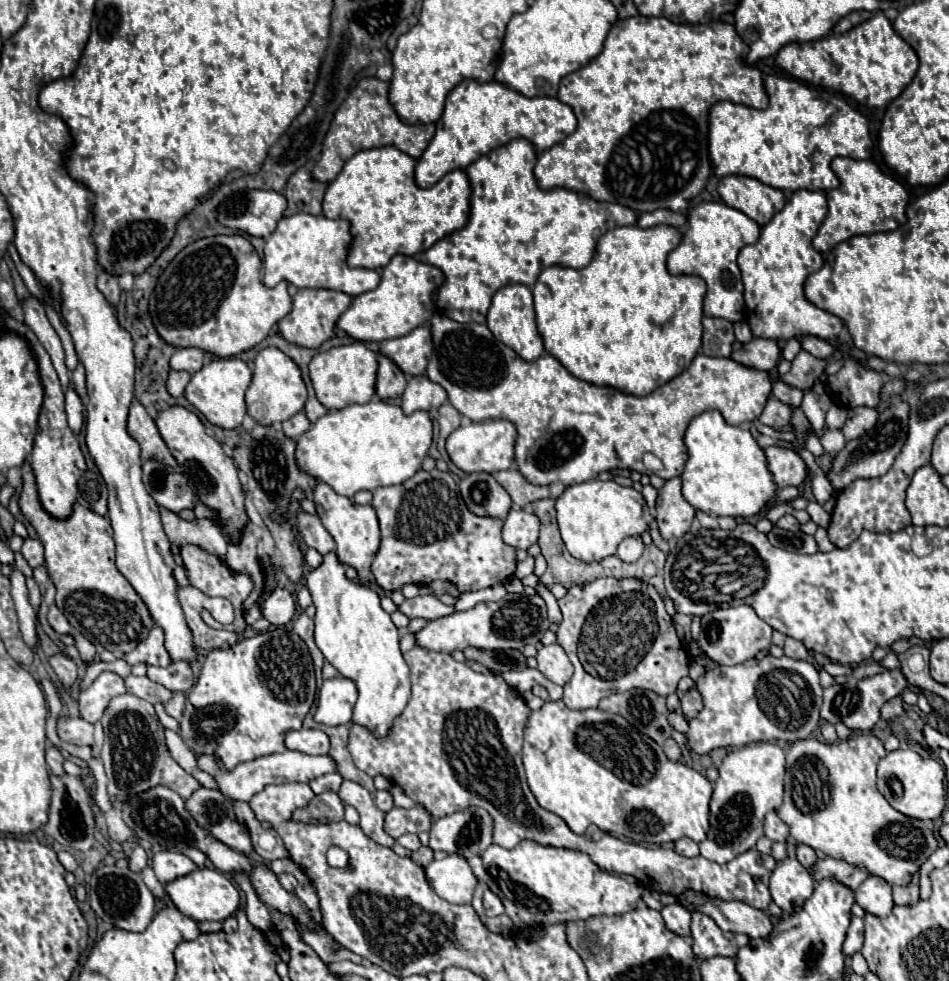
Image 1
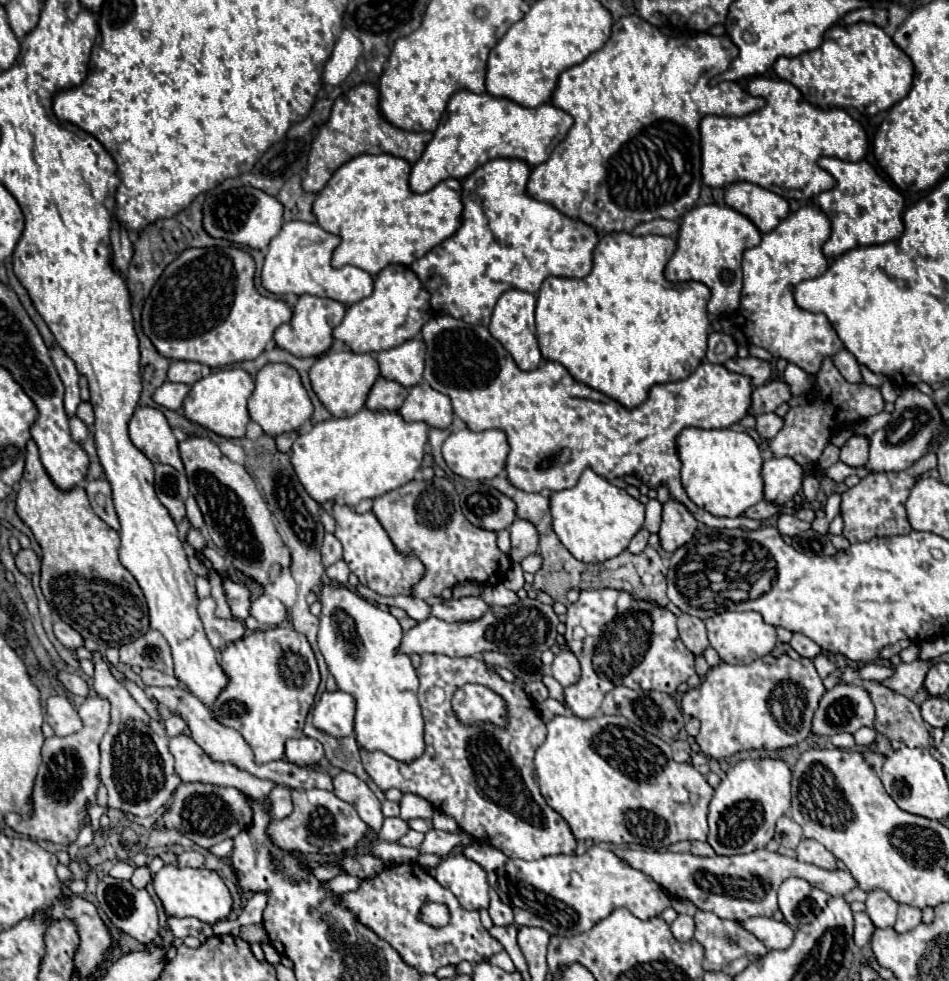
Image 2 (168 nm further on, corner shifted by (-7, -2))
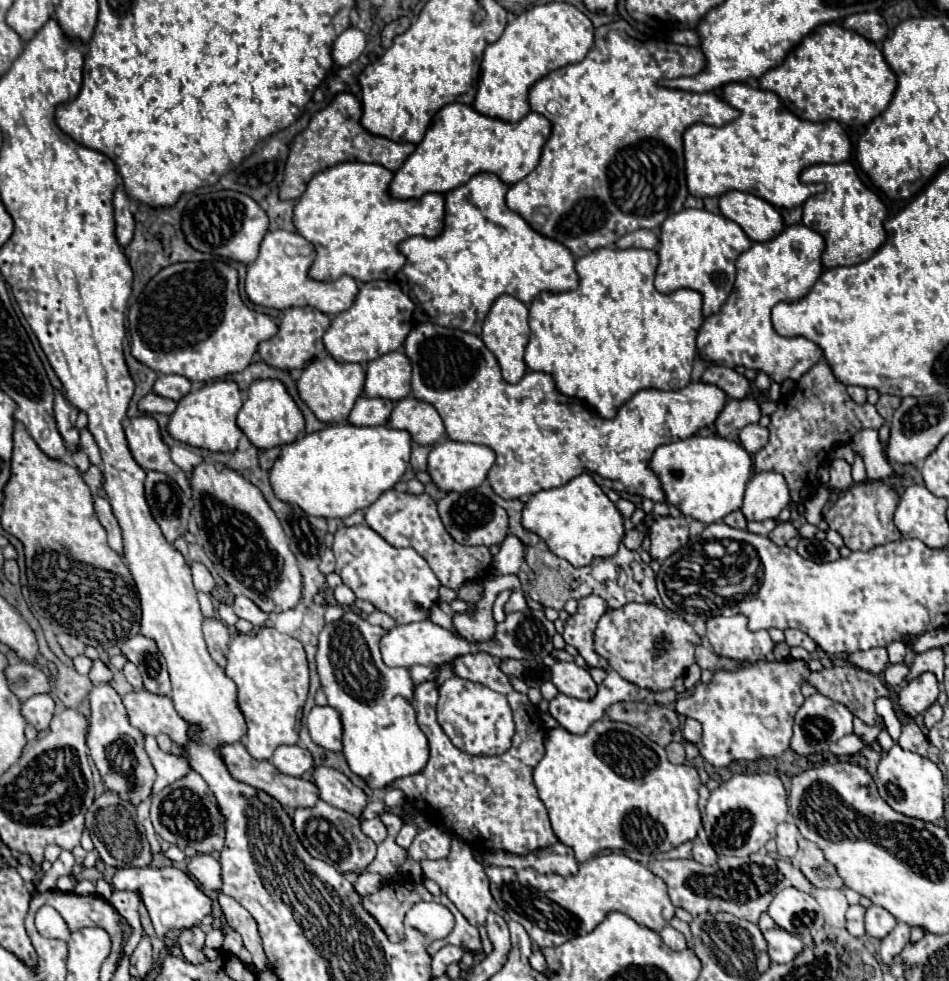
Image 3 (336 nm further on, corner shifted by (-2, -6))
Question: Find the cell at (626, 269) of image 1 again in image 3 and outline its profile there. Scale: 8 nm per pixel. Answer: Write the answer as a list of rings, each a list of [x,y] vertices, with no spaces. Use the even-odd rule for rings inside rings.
[[[601,247],[591,251],[585,257],[577,259],[577,273],[579,273],[579,287],[575,291],[563,291],[563,293],[551,293],[551,291],[543,291],[539,293],[531,307],[529,307],[529,327],[531,327],[531,337],[525,349],[525,363],[529,369],[533,371],[543,371],[549,373],[555,379],[557,389],[563,395],[569,397],[577,397],[581,401],[585,401],[589,407],[593,407],[595,411],[599,411],[599,417],[611,419],[615,417],[619,405],[623,405],[625,401],[629,401],[637,391],[641,389],[661,389],[661,391],[671,391],[671,389],[683,389],[689,381],[691,381],[691,365],[693,359],[697,357],[697,331],[703,323],[703,313],[701,313],[701,293],[693,291],[693,289],[677,289],[673,293],[659,293],[653,285],[655,279],[655,265],[659,263],[659,255],[657,251],[651,249],[617,249],[617,247]]]

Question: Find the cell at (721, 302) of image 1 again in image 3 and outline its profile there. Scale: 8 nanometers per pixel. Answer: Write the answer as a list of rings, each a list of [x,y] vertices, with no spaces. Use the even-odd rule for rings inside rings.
[[[683,209],[667,217],[659,233],[661,245],[655,287],[661,293],[677,291],[679,287],[695,289],[703,295],[703,315],[713,315],[727,301],[735,283],[735,259],[753,243],[745,231],[731,219],[705,209]]]

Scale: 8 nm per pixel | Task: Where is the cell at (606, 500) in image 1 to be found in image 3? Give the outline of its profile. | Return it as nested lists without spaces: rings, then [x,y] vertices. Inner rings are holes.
[[[587,473],[563,487],[535,493],[523,509],[523,527],[537,533],[557,557],[567,559],[573,567],[585,567],[597,557],[613,557],[625,535],[623,523],[625,519],[615,503]]]

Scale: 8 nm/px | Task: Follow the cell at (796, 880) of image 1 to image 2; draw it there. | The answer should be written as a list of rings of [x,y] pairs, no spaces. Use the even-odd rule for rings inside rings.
[[[790,877],[780,885],[778,905],[784,913],[784,919],[792,927],[800,927],[810,923],[824,907],[830,895],[816,889],[804,879]]]

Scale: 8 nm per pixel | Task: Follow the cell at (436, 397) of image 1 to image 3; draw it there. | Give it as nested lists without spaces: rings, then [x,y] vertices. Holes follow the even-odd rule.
[[[405,397],[395,403],[389,425],[409,431],[413,441],[419,445],[435,445],[445,433],[445,425],[437,409],[431,403],[419,401],[415,397]]]

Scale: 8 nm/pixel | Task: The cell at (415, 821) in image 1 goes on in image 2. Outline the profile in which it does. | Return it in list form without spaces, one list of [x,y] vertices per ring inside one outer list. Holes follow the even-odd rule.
[[[392,817],[392,819],[384,819],[382,829],[376,835],[384,841],[398,841],[406,831],[408,831],[408,823],[402,821],[400,817]]]

